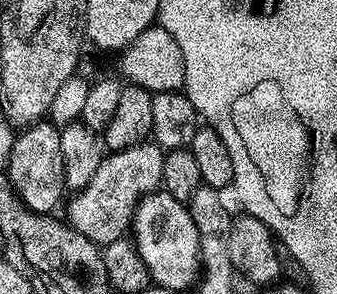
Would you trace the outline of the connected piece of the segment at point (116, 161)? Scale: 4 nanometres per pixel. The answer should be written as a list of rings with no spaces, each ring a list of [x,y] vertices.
[[[155,141],[136,143],[133,147],[105,154],[102,165],[98,165],[98,173],[90,177],[90,185],[86,185],[75,198],[72,223],[76,231],[101,245],[125,238],[136,215],[136,207],[145,196],[161,186],[164,157],[165,152]]]

